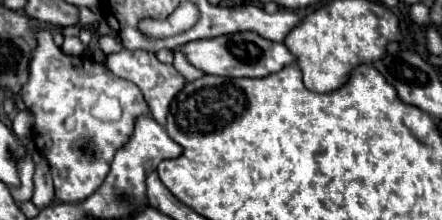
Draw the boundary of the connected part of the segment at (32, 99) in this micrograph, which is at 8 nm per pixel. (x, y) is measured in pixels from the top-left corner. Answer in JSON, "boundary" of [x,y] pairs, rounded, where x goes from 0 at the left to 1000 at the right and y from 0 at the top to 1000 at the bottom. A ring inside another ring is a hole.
{"boundary":[[[77,132],[77,168],[81,223],[63,295],[63,377],[50,395],[45,441],[59,468],[59,495],[77,523],[77,650],[113,741],[127,895],[145,923],[181,923],[231,841],[262,677],[294,632],[308,532],[330,523],[335,477],[299,368],[262,350],[235,286],[140,241],[109,132]],[[226,423],[271,459],[271,550],[235,559],[204,523]]]}

